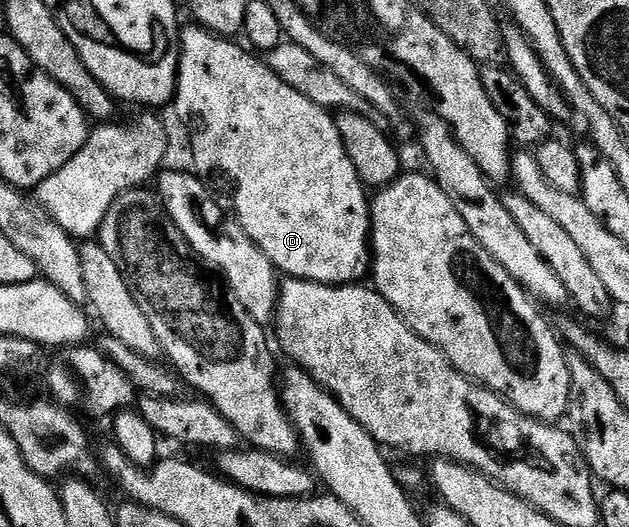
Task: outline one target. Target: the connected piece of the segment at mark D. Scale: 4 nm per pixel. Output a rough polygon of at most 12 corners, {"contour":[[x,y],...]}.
{"contour":[[206,28],[173,109],[284,277],[360,283],[371,205],[328,109]]}

